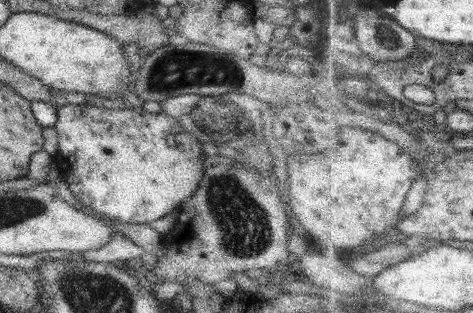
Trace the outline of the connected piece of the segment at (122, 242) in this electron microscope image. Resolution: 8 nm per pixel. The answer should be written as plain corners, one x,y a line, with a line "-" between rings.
114,232
113,237
107,241
103,247
85,251
80,255
84,261
99,263
111,263
114,265
127,265
133,258
141,258
144,254
144,248
137,246
130,238
127,238
121,232

